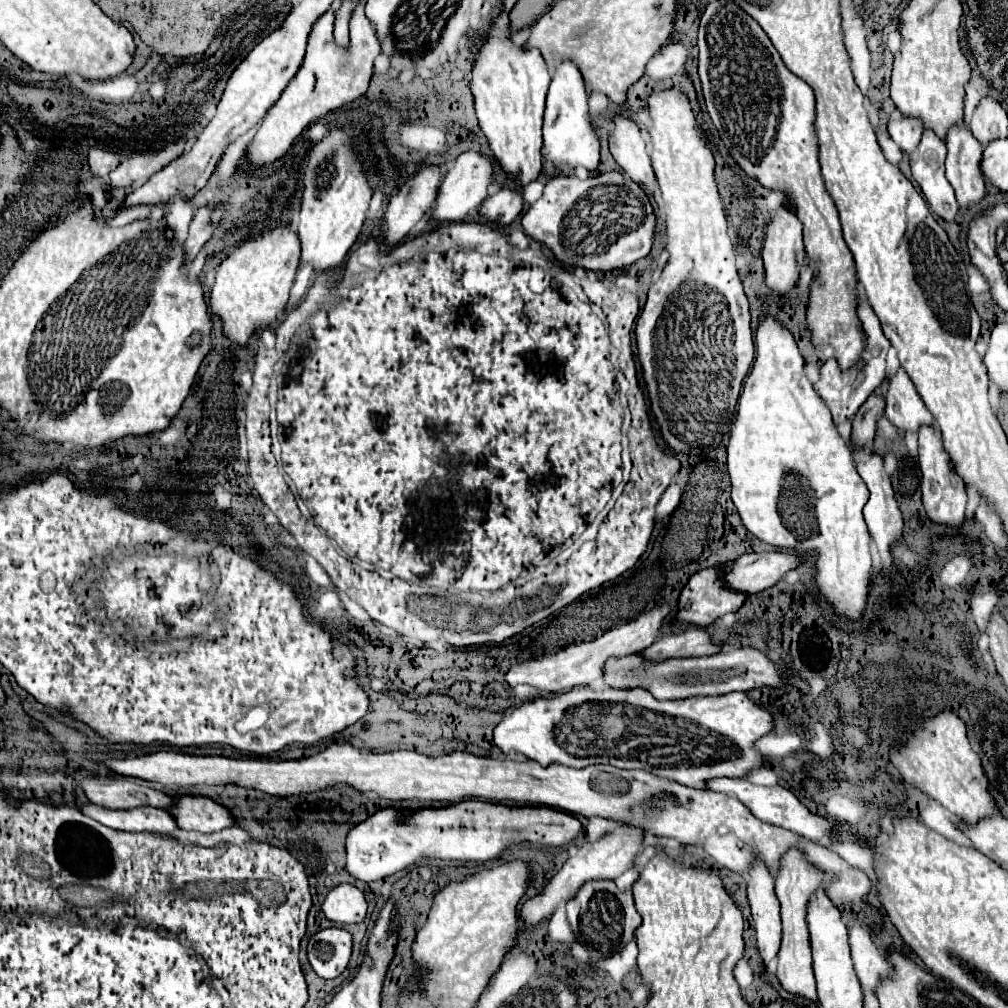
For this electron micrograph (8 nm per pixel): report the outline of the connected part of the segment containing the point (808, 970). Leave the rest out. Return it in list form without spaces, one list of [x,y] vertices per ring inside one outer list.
[[[791,848],[783,858],[779,860],[779,874],[775,876],[775,894],[781,902],[781,920],[783,920],[783,942],[779,950],[779,966],[777,966],[777,980],[779,984],[801,998],[807,998],[811,1002],[817,1000],[815,990],[815,974],[811,966],[811,946],[809,946],[809,930],[807,930],[807,902],[813,890],[817,890],[823,884],[823,870],[815,870],[799,850]]]

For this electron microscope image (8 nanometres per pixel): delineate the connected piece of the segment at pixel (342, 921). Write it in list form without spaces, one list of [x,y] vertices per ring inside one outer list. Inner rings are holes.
[[[339,884],[327,894],[321,908],[327,920],[331,920],[335,926],[359,924],[367,914],[367,900],[359,888],[351,884]]]

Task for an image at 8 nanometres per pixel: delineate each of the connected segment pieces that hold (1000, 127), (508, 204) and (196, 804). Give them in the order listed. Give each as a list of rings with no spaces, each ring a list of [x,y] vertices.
[[[983,96],[979,106],[973,112],[973,118],[971,118],[969,126],[971,126],[973,136],[981,144],[987,144],[995,138],[1005,138],[1007,136],[1007,114],[995,98]]]
[[[501,188],[483,202],[483,206],[479,208],[479,214],[483,220],[495,222],[499,226],[507,226],[519,216],[521,210],[523,210],[521,190]]]
[[[183,794],[175,798],[173,808],[165,810],[175,818],[181,830],[197,830],[203,834],[211,834],[223,828],[231,828],[235,824],[235,818],[225,806],[199,794]]]

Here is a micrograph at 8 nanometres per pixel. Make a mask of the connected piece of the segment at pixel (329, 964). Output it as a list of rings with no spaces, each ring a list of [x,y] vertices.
[[[343,928],[319,930],[309,940],[307,958],[319,978],[337,978],[347,968],[347,962],[351,958],[351,934]]]

